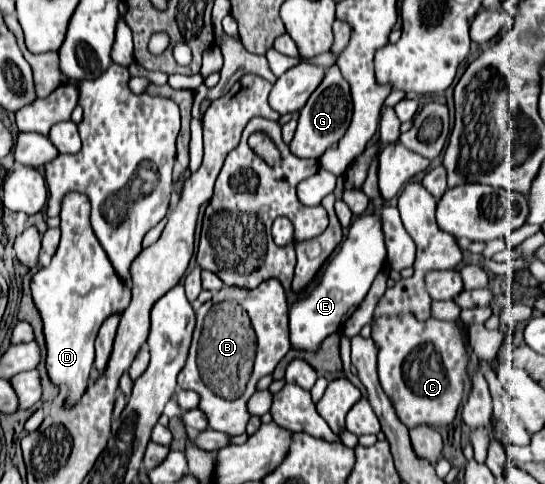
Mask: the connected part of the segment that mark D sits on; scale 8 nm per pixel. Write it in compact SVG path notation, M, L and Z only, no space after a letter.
M75 192L65 196L63 206L61 206L61 244L59 244L51 264L47 268L41 268L31 278L33 300L41 312L43 332L45 332L45 340L47 340L47 372L49 372L51 382L61 386L61 390L67 392L67 404L75 404L87 388L91 364L95 358L93 344L95 344L95 338L97 338L97 332L99 332L103 320L113 312L125 310L131 300L131 292L115 274L107 254L103 252L97 236L93 234L89 220L91 220L91 202L87 200L87 196L75 194Z

